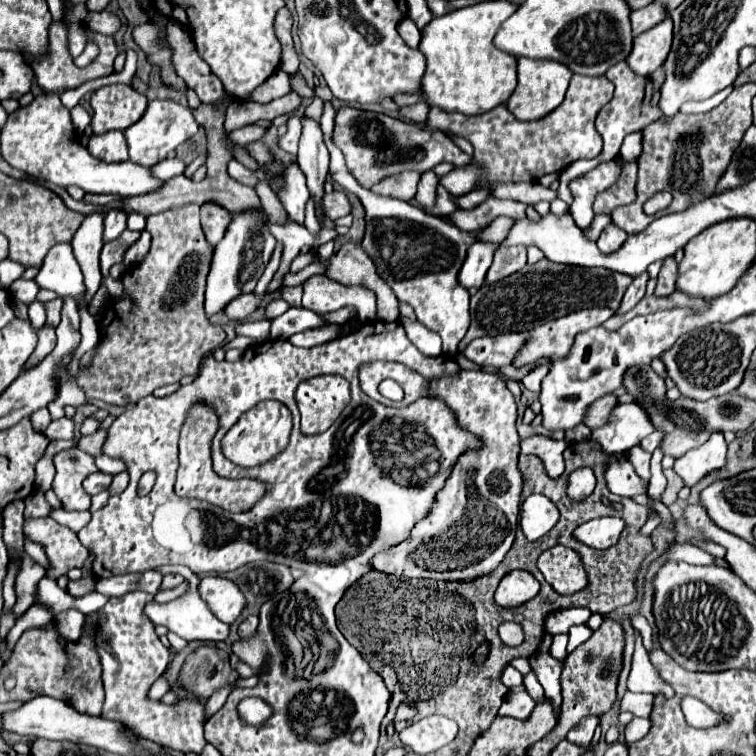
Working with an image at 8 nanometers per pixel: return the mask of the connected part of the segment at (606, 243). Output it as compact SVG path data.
M609 224L599 240L597 240L597 246L601 252L615 252L615 248L619 248L619 244L623 244L623 240L627 240L627 232L623 232L619 226L615 224Z

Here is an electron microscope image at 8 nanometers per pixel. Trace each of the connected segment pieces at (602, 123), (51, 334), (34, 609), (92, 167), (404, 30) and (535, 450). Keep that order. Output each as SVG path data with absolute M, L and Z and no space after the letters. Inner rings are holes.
M617 64L613 68L607 70L607 78L613 82L615 86L615 92L613 92L613 98L599 110L597 114L597 120L595 120L595 128L597 132L601 134L603 138L603 150L597 158L591 158L591 160L583 160L581 164L571 164L569 168L565 168L559 176L559 188L557 190L558 198L562 199L570 205L573 201L570 190L567 190L567 184L569 180L575 180L577 176L581 176L583 172L589 172L593 170L595 166L599 166L601 162L607 162L607 160L613 160L617 154L619 154L619 148L621 148L621 142L627 134L631 132L641 132L645 126L649 126L651 122L659 120L663 116L663 112L659 110L659 106L653 106L651 104L651 98L653 98L653 86L647 78L635 74L627 64Z
M41 328L37 334L39 334L39 344L37 344L35 352L29 356L29 360L27 360L27 364L25 364L25 370L35 368L35 366L55 348L55 342L57 342L55 328Z
M33 605L29 608L29 610L18 619L5 638L7 648L3 654L3 661L6 662L9 659L15 644L25 630L45 625L46 623L51 622L52 619L54 619L53 615L44 605Z
M57 92L39 94L29 106L21 106L13 114L9 114L1 132L1 154L11 166L21 168L31 176L45 178L59 186L75 184L89 194L115 194L121 198L141 196L157 192L165 184L163 180L155 178L149 168L131 164L131 160L107 164L89 156L89 152L79 144L69 110L61 104Z
M408 16L404 17L399 23L397 30L409 48L417 48L417 46L419 46L421 32L419 32L415 23Z
M531 436L521 442L521 452L535 454L537 458L541 458L547 474L555 478L555 476L561 476L565 470L565 466L563 466L565 446L567 446L565 442L557 442L557 440L545 438L545 436Z

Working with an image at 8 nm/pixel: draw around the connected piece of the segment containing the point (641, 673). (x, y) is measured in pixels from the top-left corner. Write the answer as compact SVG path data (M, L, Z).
M635 629L635 654L633 654L633 668L631 668L631 674L627 680L627 690L629 692L649 692L653 696L671 698L673 688L659 676L661 674L649 662L649 656L645 652L641 635Z

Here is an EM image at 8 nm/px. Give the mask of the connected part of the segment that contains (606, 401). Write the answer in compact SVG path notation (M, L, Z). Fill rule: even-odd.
M615 394L605 396L603 400L597 400L597 402L591 406L591 412L587 414L585 424L587 424L589 428L599 428L599 426L603 426L603 424L609 420L609 416L611 416L611 408L615 408L615 406L617 406L617 396L615 396Z

